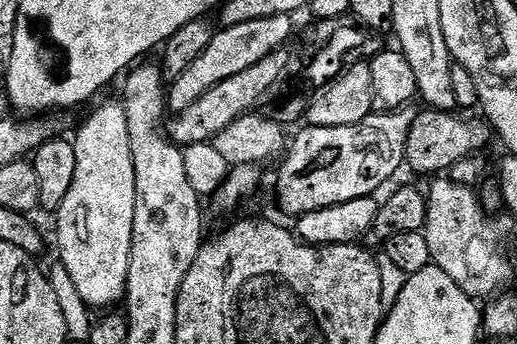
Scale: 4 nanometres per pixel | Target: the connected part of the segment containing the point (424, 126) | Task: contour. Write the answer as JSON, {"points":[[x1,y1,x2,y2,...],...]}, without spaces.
{"points":[[431,108,421,109,421,114,417,113,410,124,410,132,406,136,406,146,404,148,404,160,407,169,412,169,416,174,430,174,429,176,440,176,448,172,452,165,463,158,470,158,480,152,488,141,493,141,494,131,487,121,471,122,471,117,461,116,456,112,446,110,434,110]]}

